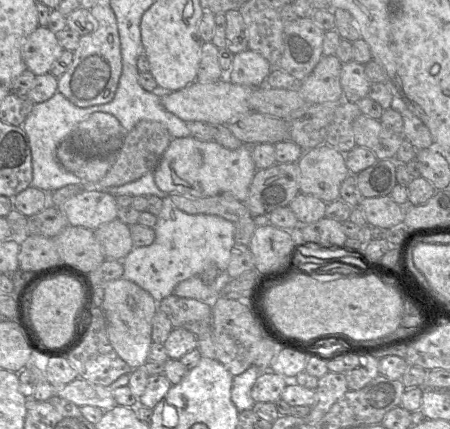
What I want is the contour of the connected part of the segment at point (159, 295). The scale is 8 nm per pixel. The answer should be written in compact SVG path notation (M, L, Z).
M163 198L162 210L154 227L155 241L145 247L134 247L122 260L123 278L146 290L159 304L173 294L182 281L199 276L205 268L216 265L226 271L234 239L235 224L217 215L187 214L179 210L169 198Z

